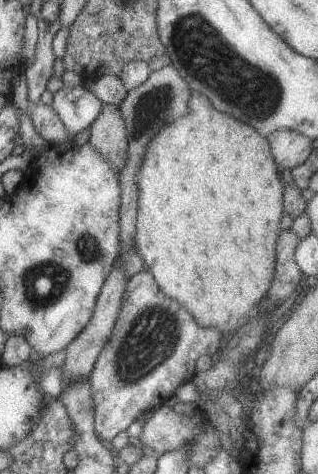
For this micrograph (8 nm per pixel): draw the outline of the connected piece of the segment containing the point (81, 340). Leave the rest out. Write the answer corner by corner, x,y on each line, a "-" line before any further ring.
113,265
99,295
97,296
95,311
89,320
89,323
79,332
79,335
68,345
67,357
63,366
63,390
77,378
86,378
92,372
95,362
111,337
117,318
119,317
123,300
126,294
127,282
130,280
126,269
121,265

